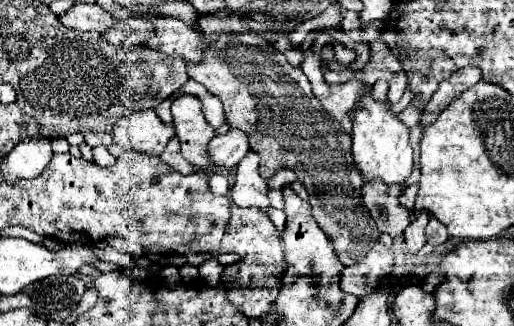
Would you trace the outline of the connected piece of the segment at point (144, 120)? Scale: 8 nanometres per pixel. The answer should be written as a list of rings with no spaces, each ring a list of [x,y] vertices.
[[[144,110],[122,118],[114,126],[112,136],[114,144],[118,144],[124,150],[138,150],[160,156],[168,140],[174,138],[174,126],[160,122],[154,110]]]

